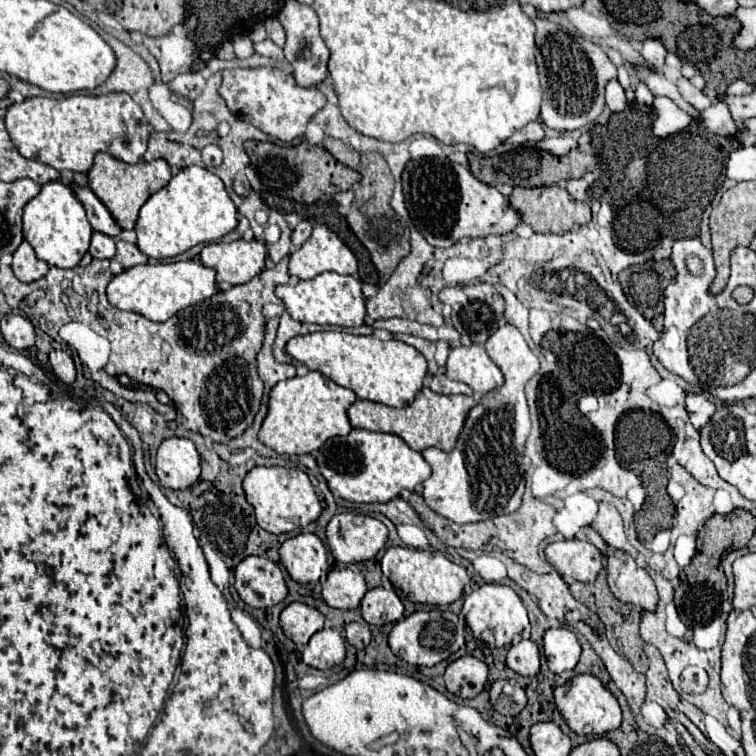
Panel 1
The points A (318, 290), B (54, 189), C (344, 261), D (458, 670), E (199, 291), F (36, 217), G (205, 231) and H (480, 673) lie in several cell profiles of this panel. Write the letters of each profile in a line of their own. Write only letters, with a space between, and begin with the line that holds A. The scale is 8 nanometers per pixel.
A
B F
C
D H
E
G

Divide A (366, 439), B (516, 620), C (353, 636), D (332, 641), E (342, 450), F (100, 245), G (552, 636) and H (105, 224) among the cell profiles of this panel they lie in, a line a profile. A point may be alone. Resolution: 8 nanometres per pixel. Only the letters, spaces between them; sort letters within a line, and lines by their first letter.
A E
B
C
D
F
G
H

